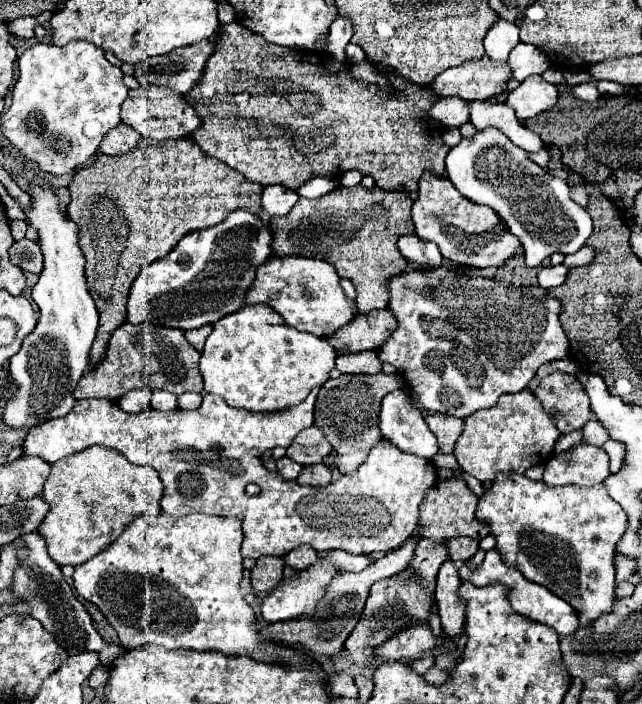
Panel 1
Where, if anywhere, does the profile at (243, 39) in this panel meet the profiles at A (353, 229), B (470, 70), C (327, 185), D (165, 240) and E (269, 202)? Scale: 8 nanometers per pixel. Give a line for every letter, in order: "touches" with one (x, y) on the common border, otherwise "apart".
A: touches (395, 190)
B: touches (431, 91)
C: touches (317, 175)
D: touches (224, 162)
E: touches (280, 185)

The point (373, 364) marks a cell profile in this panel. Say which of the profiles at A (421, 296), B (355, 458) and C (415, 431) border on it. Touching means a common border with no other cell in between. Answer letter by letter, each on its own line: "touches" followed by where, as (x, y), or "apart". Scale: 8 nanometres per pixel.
A: touches (379, 357)
B: touches (361, 373)
C: apart

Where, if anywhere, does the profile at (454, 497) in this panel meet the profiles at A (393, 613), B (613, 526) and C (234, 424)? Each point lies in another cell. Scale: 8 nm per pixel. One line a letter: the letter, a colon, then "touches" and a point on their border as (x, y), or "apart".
A: touches (431, 539)
B: touches (482, 518)
C: touches (419, 505)

